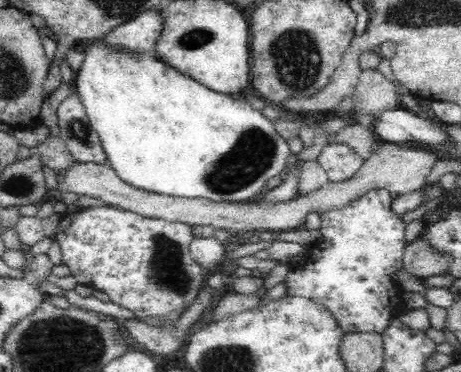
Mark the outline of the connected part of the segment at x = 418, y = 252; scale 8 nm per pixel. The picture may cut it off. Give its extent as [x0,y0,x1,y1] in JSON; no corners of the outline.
[402,238,443,277]

